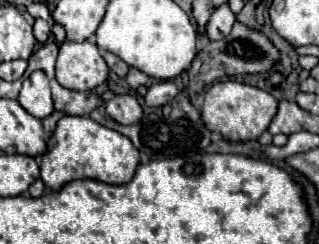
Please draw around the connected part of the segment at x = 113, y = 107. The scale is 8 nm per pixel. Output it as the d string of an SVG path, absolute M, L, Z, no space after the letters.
M118 94L106 102L106 112L118 124L136 124L142 118L142 106L134 96L128 94Z

